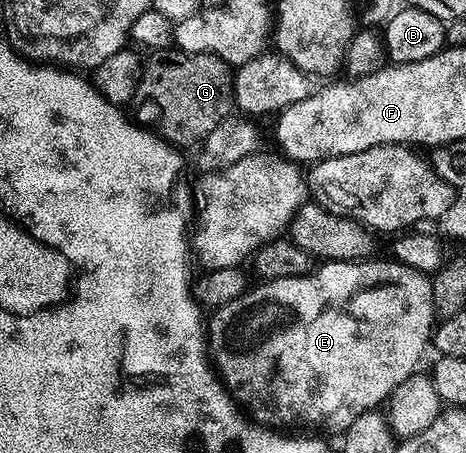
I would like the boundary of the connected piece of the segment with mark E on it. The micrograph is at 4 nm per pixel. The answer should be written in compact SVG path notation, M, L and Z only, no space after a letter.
M377 258L375 261L360 261L355 265L339 261L324 261L310 275L302 277L282 277L261 282L234 301L215 308L216 315L207 320L206 338L210 348L210 359L217 375L220 376L229 395L255 422L273 429L292 429L295 423L305 423L308 427L321 427L324 431L343 433L362 413L375 411L389 398L396 386L415 374L420 366L424 350L429 350L436 310L432 304L432 281L427 274L416 271L404 263Z

